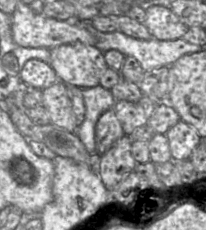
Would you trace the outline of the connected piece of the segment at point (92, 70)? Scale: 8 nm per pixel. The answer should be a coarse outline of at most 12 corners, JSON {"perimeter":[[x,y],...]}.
{"perimeter":[[83,43],[52,48],[49,64],[60,82],[99,86],[104,52]]}

